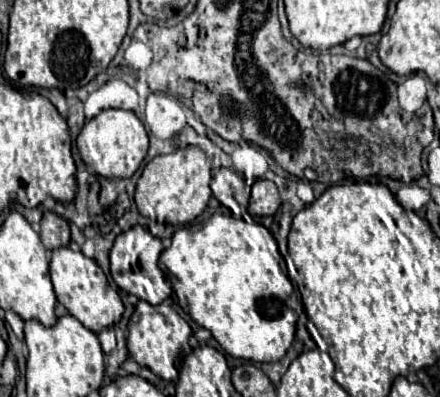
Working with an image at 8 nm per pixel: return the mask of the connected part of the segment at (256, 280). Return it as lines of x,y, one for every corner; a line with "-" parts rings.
248,208
241,216
232,212
230,216
222,213
211,215
207,221
191,223
175,231
171,247
165,249
159,257
163,273
169,277
173,291
179,299
179,305
193,321
205,327
225,353
237,359
249,361
279,361
295,337
297,313
291,307
293,285
289,277
281,271
277,242
271,232
255,221
248,213

